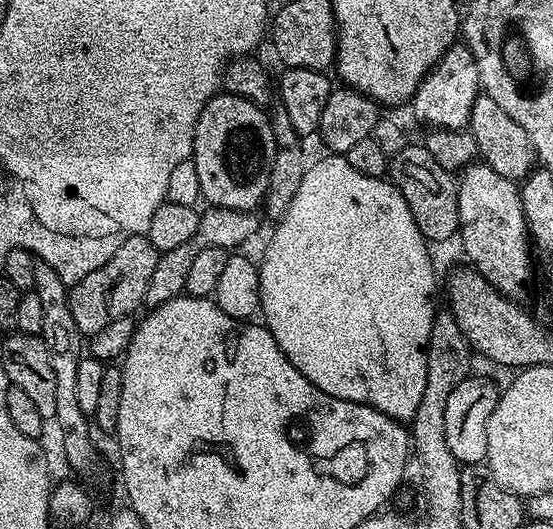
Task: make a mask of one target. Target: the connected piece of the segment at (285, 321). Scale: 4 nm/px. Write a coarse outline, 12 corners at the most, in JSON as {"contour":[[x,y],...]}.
{"contour":[[309,166],[259,260],[322,393],[411,421],[436,271],[406,197]]}

